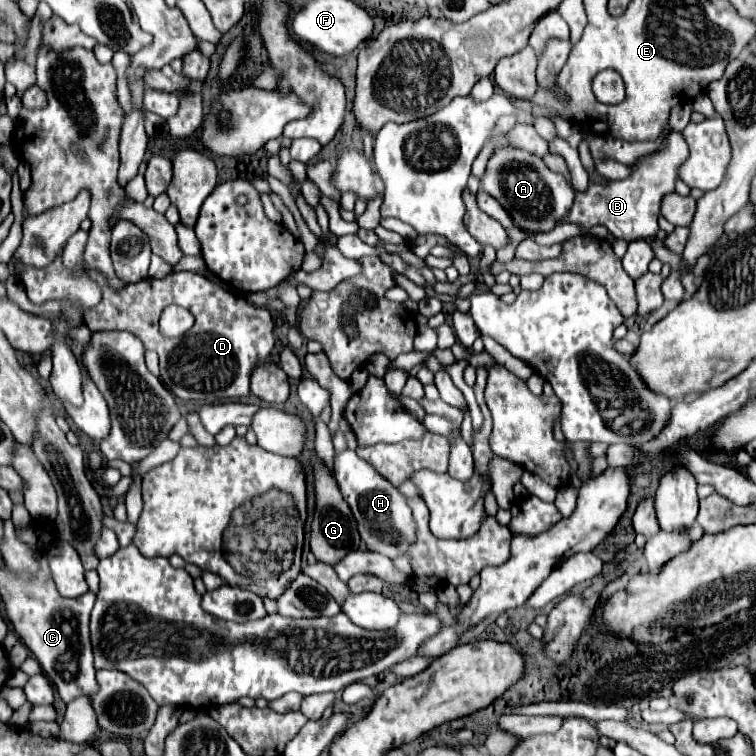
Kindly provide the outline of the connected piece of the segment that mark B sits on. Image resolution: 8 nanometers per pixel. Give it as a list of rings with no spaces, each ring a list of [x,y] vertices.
[[[673,132],[669,136],[669,144],[659,154],[649,154],[641,160],[637,160],[635,172],[621,182],[609,182],[607,186],[591,184],[585,194],[577,194],[571,210],[561,222],[571,222],[581,226],[583,230],[589,230],[595,224],[605,224],[609,232],[617,238],[623,238],[625,242],[633,240],[653,240],[659,232],[659,208],[661,198],[675,190],[677,180],[677,168],[687,158],[687,144],[683,142],[683,136],[679,132]]]

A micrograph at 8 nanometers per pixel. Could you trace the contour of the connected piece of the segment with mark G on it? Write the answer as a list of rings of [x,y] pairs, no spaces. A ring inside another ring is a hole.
[[[313,458],[313,468],[315,468],[315,492],[317,492],[317,506],[315,506],[315,518],[311,526],[311,552],[319,562],[325,564],[337,564],[347,552],[357,550],[361,540],[359,532],[355,530],[355,520],[351,518],[351,510],[347,502],[343,502],[343,496],[339,494],[335,478],[327,472],[327,468],[319,462],[319,458]]]

